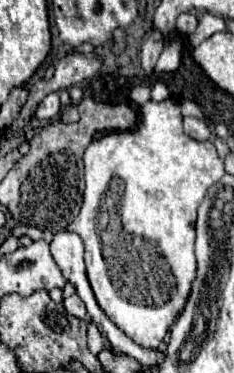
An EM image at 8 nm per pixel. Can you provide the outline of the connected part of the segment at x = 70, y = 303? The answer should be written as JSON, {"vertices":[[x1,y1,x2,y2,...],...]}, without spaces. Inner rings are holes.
{"vertices":[[73,294,73,296,65,298,65,300,63,300,63,304,65,304,65,310,67,310,69,314,73,314,73,316,77,316,77,318,85,320,87,310,85,310,85,306,83,306,83,302,81,302,81,298,79,298,77,294]]}

